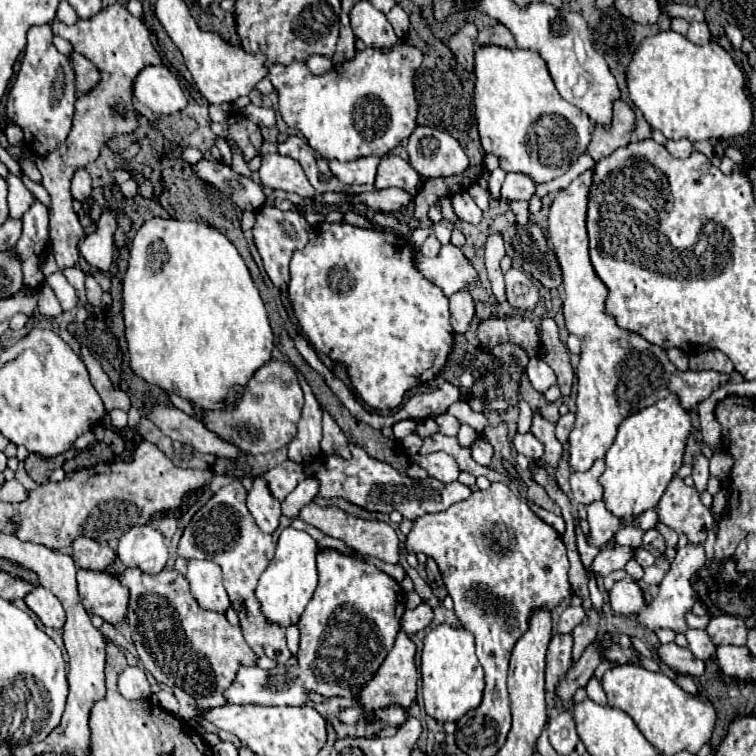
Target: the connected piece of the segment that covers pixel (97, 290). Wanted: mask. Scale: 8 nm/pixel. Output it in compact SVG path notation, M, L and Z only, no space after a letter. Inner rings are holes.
M87 276L85 292L87 292L87 302L89 302L89 306L99 306L99 304L101 304L103 290L101 290L101 286L95 282L95 278L93 278L93 276Z

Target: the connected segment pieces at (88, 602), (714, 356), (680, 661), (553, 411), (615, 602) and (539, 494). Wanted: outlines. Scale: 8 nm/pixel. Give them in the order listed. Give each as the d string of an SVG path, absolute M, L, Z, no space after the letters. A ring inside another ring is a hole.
M79 570L79 596L89 614L97 614L103 620L117 624L125 618L129 590L121 586L121 582L107 572Z
M707 350L703 354L691 356L689 368L691 370L717 370L717 372L733 372L735 370L731 360L719 350Z
M675 642L659 644L655 650L657 658L675 672L685 672L691 676L701 676L705 672L703 660L695 658L687 648L679 648Z
M547 404L547 406L543 406L543 408L537 408L533 414L539 414L539 416L543 416L545 420L549 420L549 422L553 422L553 424L557 424L557 420L559 420L557 404Z
M633 578L619 580L609 592L609 602L617 614L637 614L641 608L645 608L643 590Z
M529 482L529 502L535 502L537 506L549 510L549 512L555 512L555 514L561 514L561 508L547 496L547 492L535 484L535 482ZM533 484L533 486L531 486Z

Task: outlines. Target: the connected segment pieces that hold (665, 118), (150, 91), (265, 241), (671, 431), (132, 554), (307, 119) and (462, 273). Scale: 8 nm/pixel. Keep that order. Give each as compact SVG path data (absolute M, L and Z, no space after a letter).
M665 30L657 36L645 38L629 64L627 88L631 100L643 112L645 120L653 128L661 130L669 140L687 138L691 142L697 142L709 138L733 138L745 134L753 124L753 108L745 94L745 76L717 42L695 46L685 36L673 30Z
M147 66L135 80L135 98L155 114L171 116L187 106L175 74L167 66Z
M263 206L261 212L257 212L257 222L253 226L253 240L263 258L265 272L269 274L271 282L281 292L285 292L287 284L289 284L289 260L291 260L293 252L301 250L307 244L307 238L309 238L307 228L309 228L309 222L301 220L301 216L293 216L293 222L287 224L285 212L281 212L279 208L273 208L273 206Z
M675 394L641 410L639 414L631 414L621 422L617 438L605 454L607 468L599 478L603 486L603 502L613 516L625 520L657 506L667 484L681 468L689 432L689 412L679 406Z
M151 524L131 528L119 540L119 560L129 568L137 566L147 574L159 574L165 568L167 558L165 538Z
M399 42L389 52L367 48L359 50L353 60L333 68L323 76L313 76L307 64L293 62L289 66L271 66L267 78L279 92L279 112L291 130L301 132L309 146L327 160L351 162L363 156L385 156L401 140L409 138L417 122L417 100L413 90L413 74L421 66L421 52L405 42Z
M453 244L441 246L441 254L437 254L435 258L425 258L423 254L417 254L415 260L423 276L437 284L447 296L471 286L479 286L477 270Z

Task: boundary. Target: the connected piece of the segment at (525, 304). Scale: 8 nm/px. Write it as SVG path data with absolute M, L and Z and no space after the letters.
M511 268L505 274L505 284L507 284L507 302L513 308L525 312L525 310L533 310L537 306L539 290L525 272Z

